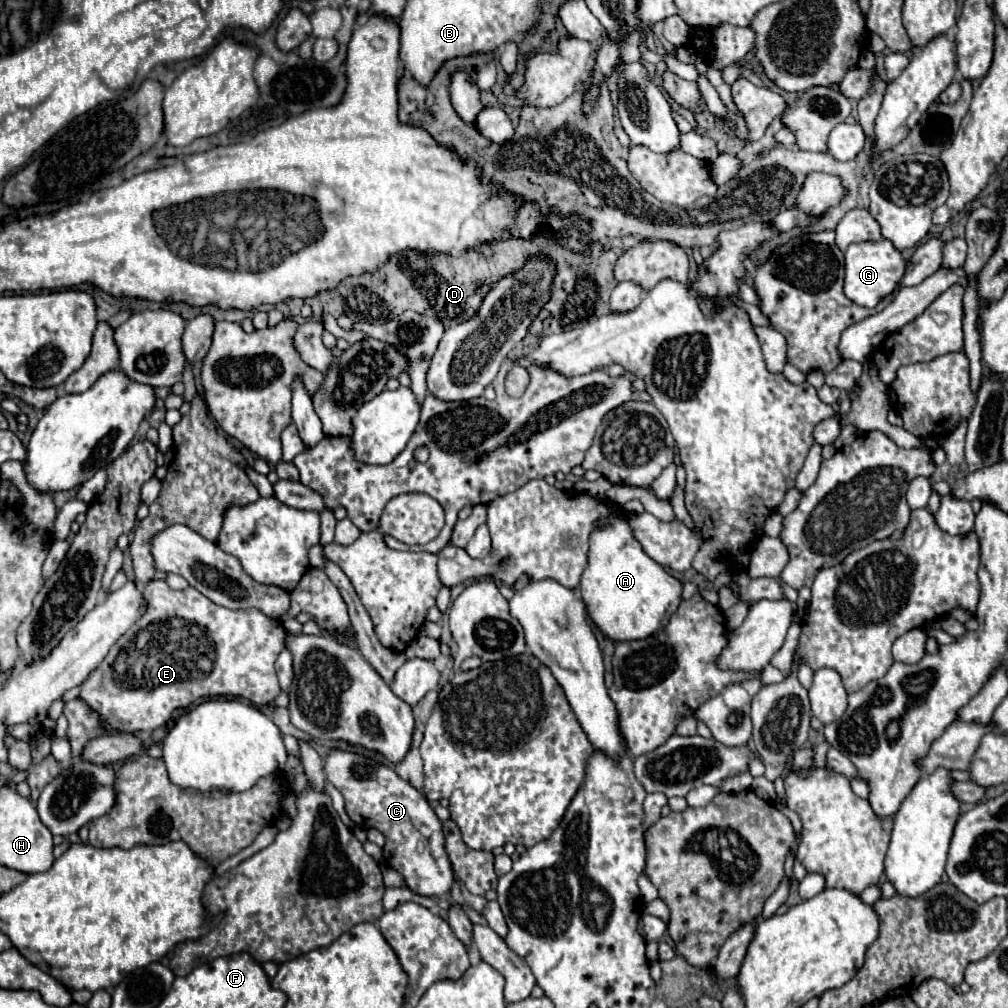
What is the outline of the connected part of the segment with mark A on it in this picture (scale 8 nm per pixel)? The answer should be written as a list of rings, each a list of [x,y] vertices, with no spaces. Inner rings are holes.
[[[612,514],[602,522],[606,528],[592,532],[590,538],[588,566],[580,582],[582,600],[592,622],[612,642],[648,638],[664,628],[668,608],[674,608],[680,602],[682,584],[642,550],[634,540],[626,518]]]

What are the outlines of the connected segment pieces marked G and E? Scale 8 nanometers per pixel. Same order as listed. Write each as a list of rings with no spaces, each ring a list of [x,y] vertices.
[[[888,240],[850,244],[844,258],[844,294],[854,304],[864,306],[864,308],[876,308],[886,296],[890,296],[898,288],[898,284],[904,276],[904,270],[906,270],[906,262],[902,258],[902,254]]]
[[[152,580],[146,584],[144,588],[144,598],[148,602],[148,610],[146,614],[140,618],[140,622],[136,622],[136,626],[132,626],[124,636],[118,638],[118,642],[110,648],[108,656],[100,662],[100,666],[88,676],[88,680],[80,686],[80,698],[94,710],[100,712],[100,716],[116,730],[124,730],[124,732],[152,732],[156,728],[162,728],[172,712],[176,708],[188,706],[190,702],[198,700],[200,696],[208,696],[208,694],[236,694],[236,696],[244,696],[255,704],[268,704],[275,700],[280,692],[280,684],[278,684],[278,676],[274,670],[274,662],[278,658],[278,654],[284,650],[284,626],[278,622],[272,622],[270,618],[264,618],[264,614],[260,614],[258,610],[228,610],[222,606],[216,606],[212,600],[204,598],[204,594],[200,594],[196,588],[188,588],[188,590],[172,590],[164,580]]]

